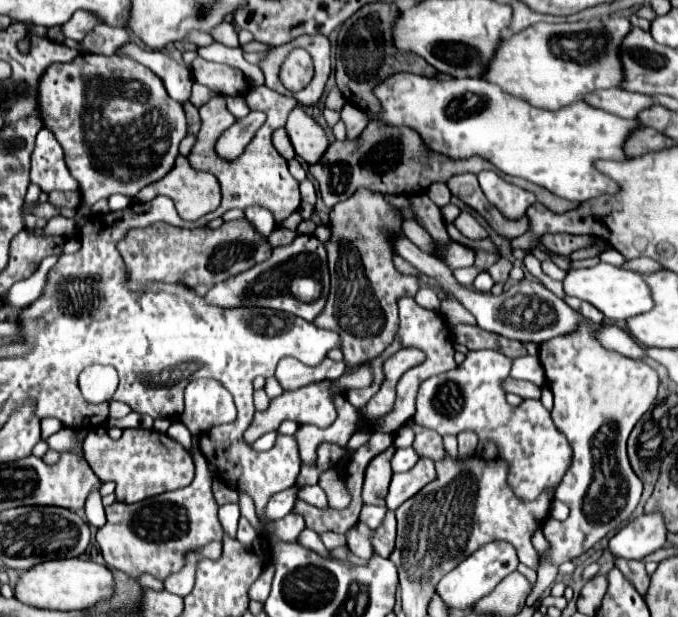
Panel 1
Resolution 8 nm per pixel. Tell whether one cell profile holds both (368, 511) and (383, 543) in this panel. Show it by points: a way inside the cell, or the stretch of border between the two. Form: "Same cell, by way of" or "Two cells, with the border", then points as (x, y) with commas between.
Two cells, with the border (374, 531), (380, 526), (380, 523), (383, 523), (384, 517), (386, 516), (386, 513), (388, 511)

